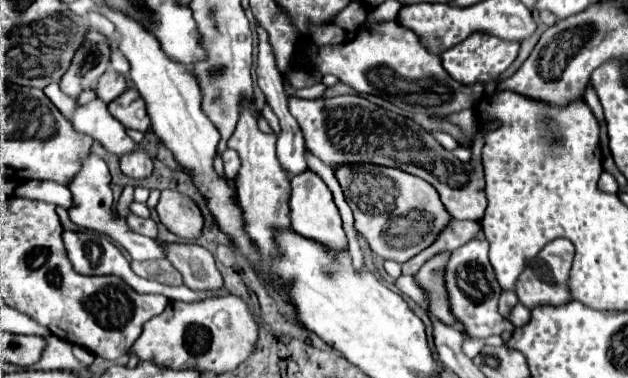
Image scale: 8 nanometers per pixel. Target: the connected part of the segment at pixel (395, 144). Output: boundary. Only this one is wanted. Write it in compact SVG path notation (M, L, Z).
M342 95L316 101L290 97L288 107L304 133L308 151L322 159L326 165L334 169L338 165L354 163L398 167L434 185L442 197L444 207L454 219L480 221L484 217L488 201L484 195L482 165L478 161L462 163L452 155L452 151L442 149L430 131L424 131L408 117L382 109L360 95Z

